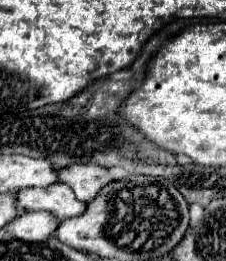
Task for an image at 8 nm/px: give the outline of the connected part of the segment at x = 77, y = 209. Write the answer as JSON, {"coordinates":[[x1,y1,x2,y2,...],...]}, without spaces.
{"coordinates":[[55,183,55,187,45,187,45,189,21,189,17,191,17,203,27,209,27,211,49,211,55,217,69,219,73,215,83,215,85,213,85,203,77,201,73,191,63,185,63,183]]}

